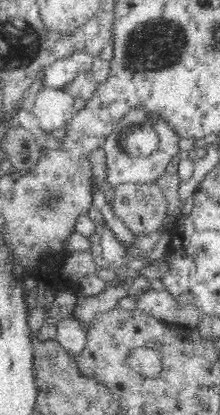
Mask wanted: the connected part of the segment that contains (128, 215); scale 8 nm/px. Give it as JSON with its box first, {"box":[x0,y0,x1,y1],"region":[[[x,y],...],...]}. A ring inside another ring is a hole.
{"box":[112,184,166,236],"region":[[[122,184],[112,198],[118,220],[138,236],[150,235],[163,226],[166,200],[154,184]]]}

